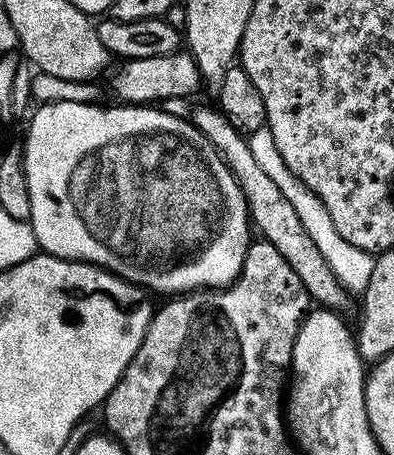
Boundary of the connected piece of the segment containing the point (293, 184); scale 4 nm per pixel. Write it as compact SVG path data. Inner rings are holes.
M269 127L260 128L255 133L249 134L248 140L256 163L260 167L264 167L264 175L268 175L272 179L272 183L276 183L276 187L280 187L280 195L284 195L284 199L288 199L288 203L292 203L300 223L304 223L304 231L308 231L312 243L316 243L320 255L324 255L328 267L332 267L339 283L346 288L347 294L362 294L368 287L368 279L372 275L375 254L360 251L356 247L352 247L352 243L340 239L340 231L336 231L336 227L332 227L332 219L328 215L324 203L320 203L318 196L310 193L308 187L304 187L304 183L300 183L300 179L296 179L292 175L292 171L288 171L284 159L280 157L280 151L276 149L276 139L272 139L272 131Z

